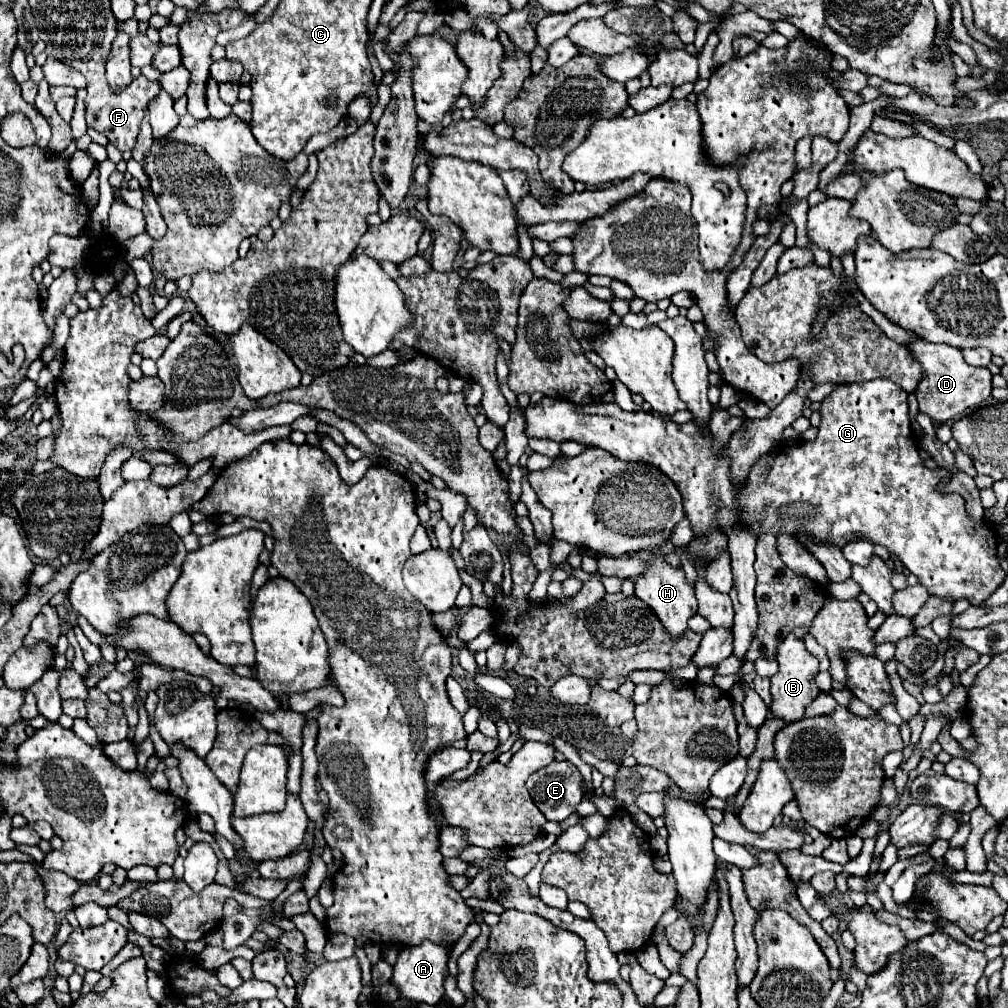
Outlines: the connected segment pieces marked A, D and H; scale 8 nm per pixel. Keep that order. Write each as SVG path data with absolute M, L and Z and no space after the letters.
M423 941L423 945L415 945L415 947L405 947L399 953L397 963L393 965L393 983L399 987L401 995L407 999L415 999L419 1003L437 1005L441 1001L441 997L445 995L443 981L449 973L447 963L449 963L451 949L453 949L453 945L439 945L439 943L431 943L431 941Z
M925 339L913 341L911 345L907 345L907 349L911 349L911 355L915 355L925 371L917 389L917 403L919 411L929 415L933 423L945 423L947 419L953 419L991 397L993 375L989 373L989 369L979 369L965 363L961 349L941 343L929 343Z
M653 555L647 559L647 569L637 579L633 579L633 585L635 585L635 595L657 613L669 635L681 637L687 629L687 621L697 613L695 591L693 585L687 581L683 569L669 565L661 555Z

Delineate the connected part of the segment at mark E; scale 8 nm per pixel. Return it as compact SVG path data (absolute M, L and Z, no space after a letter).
M553 761L529 775L525 785L539 811L557 823L565 821L583 799L581 773L569 761Z

